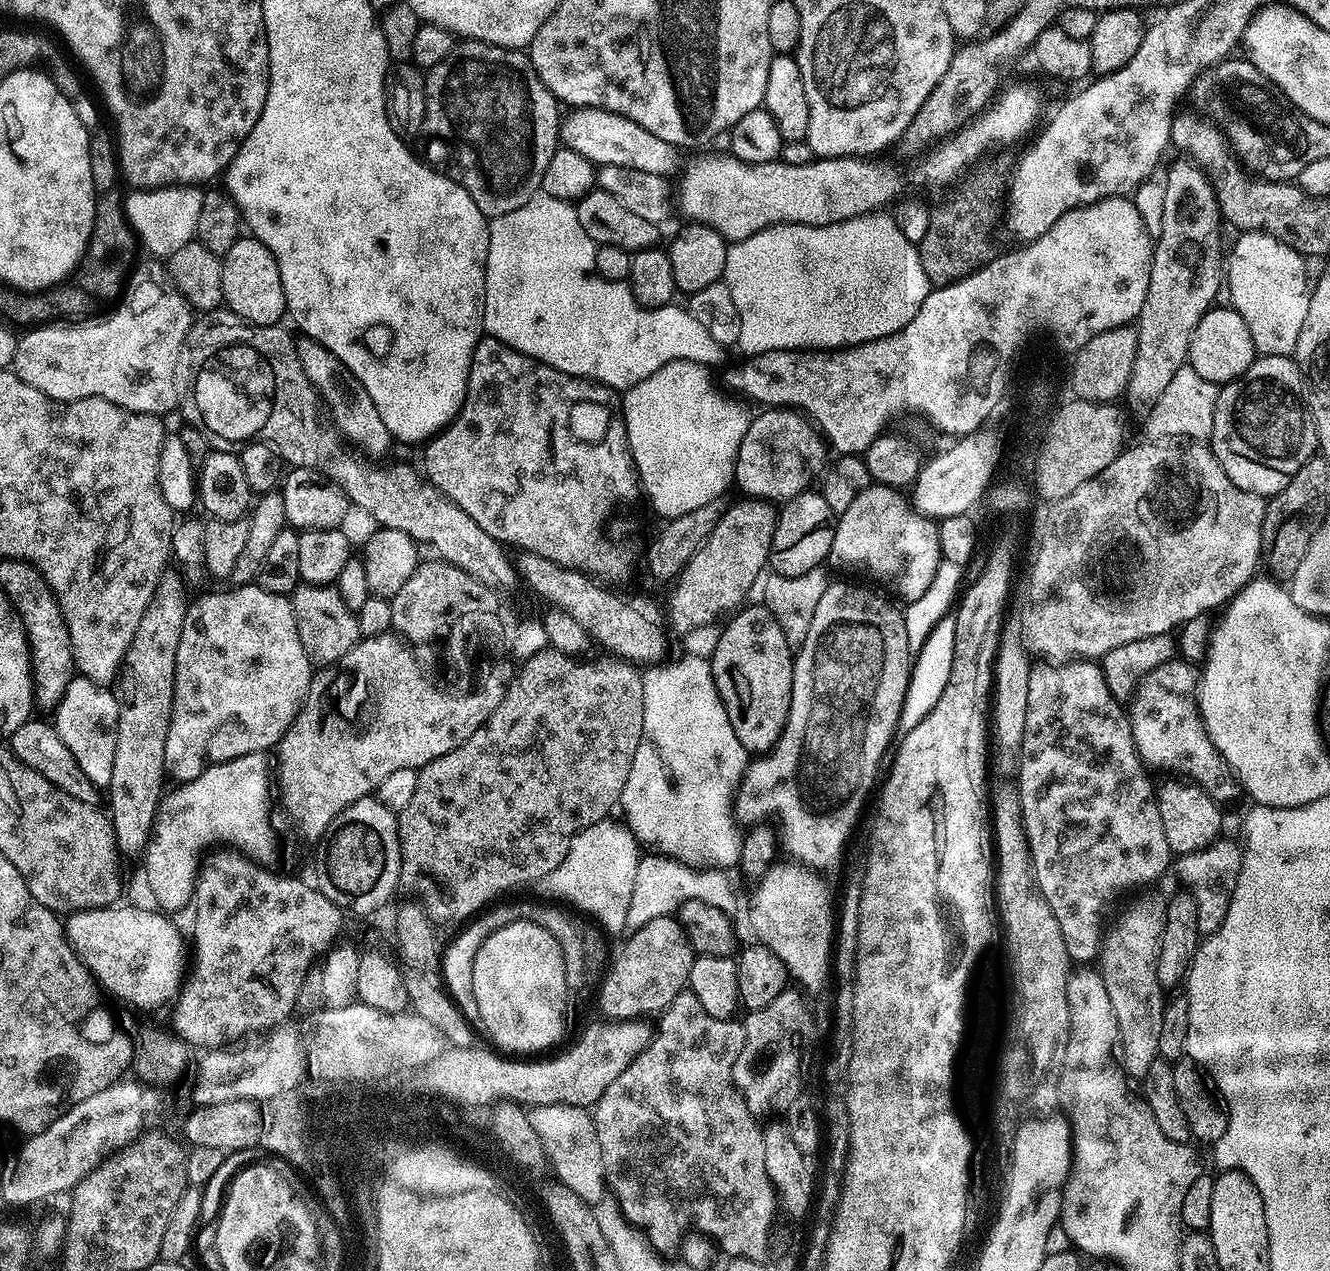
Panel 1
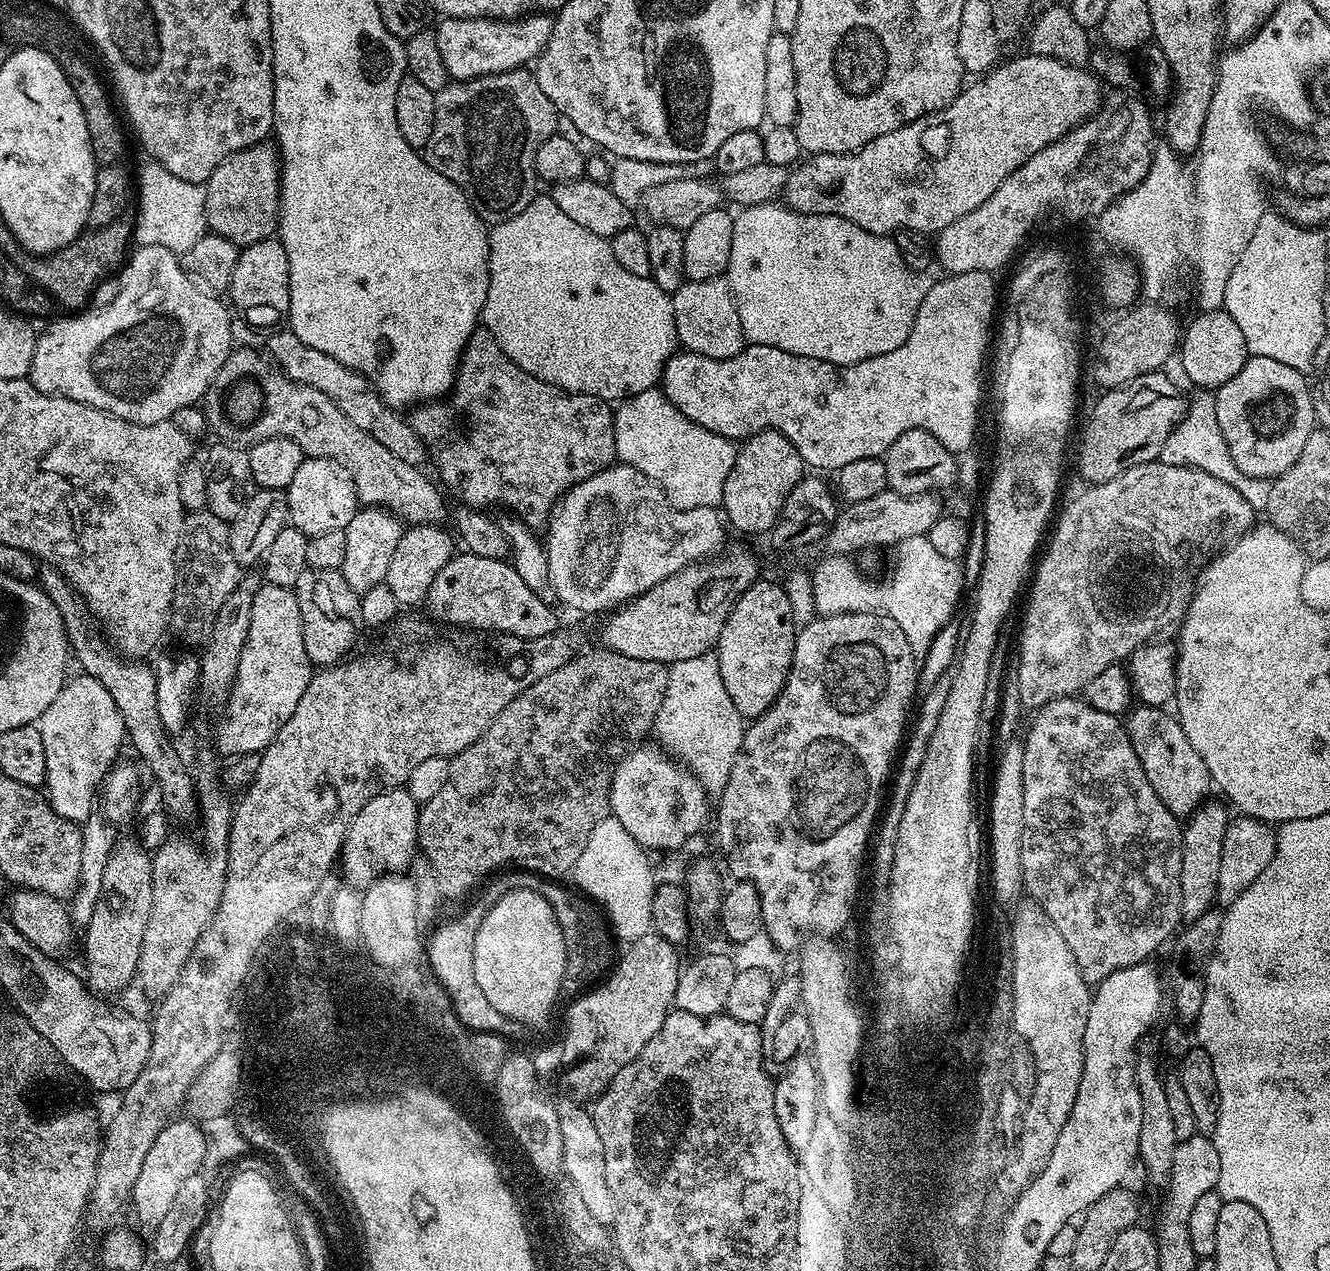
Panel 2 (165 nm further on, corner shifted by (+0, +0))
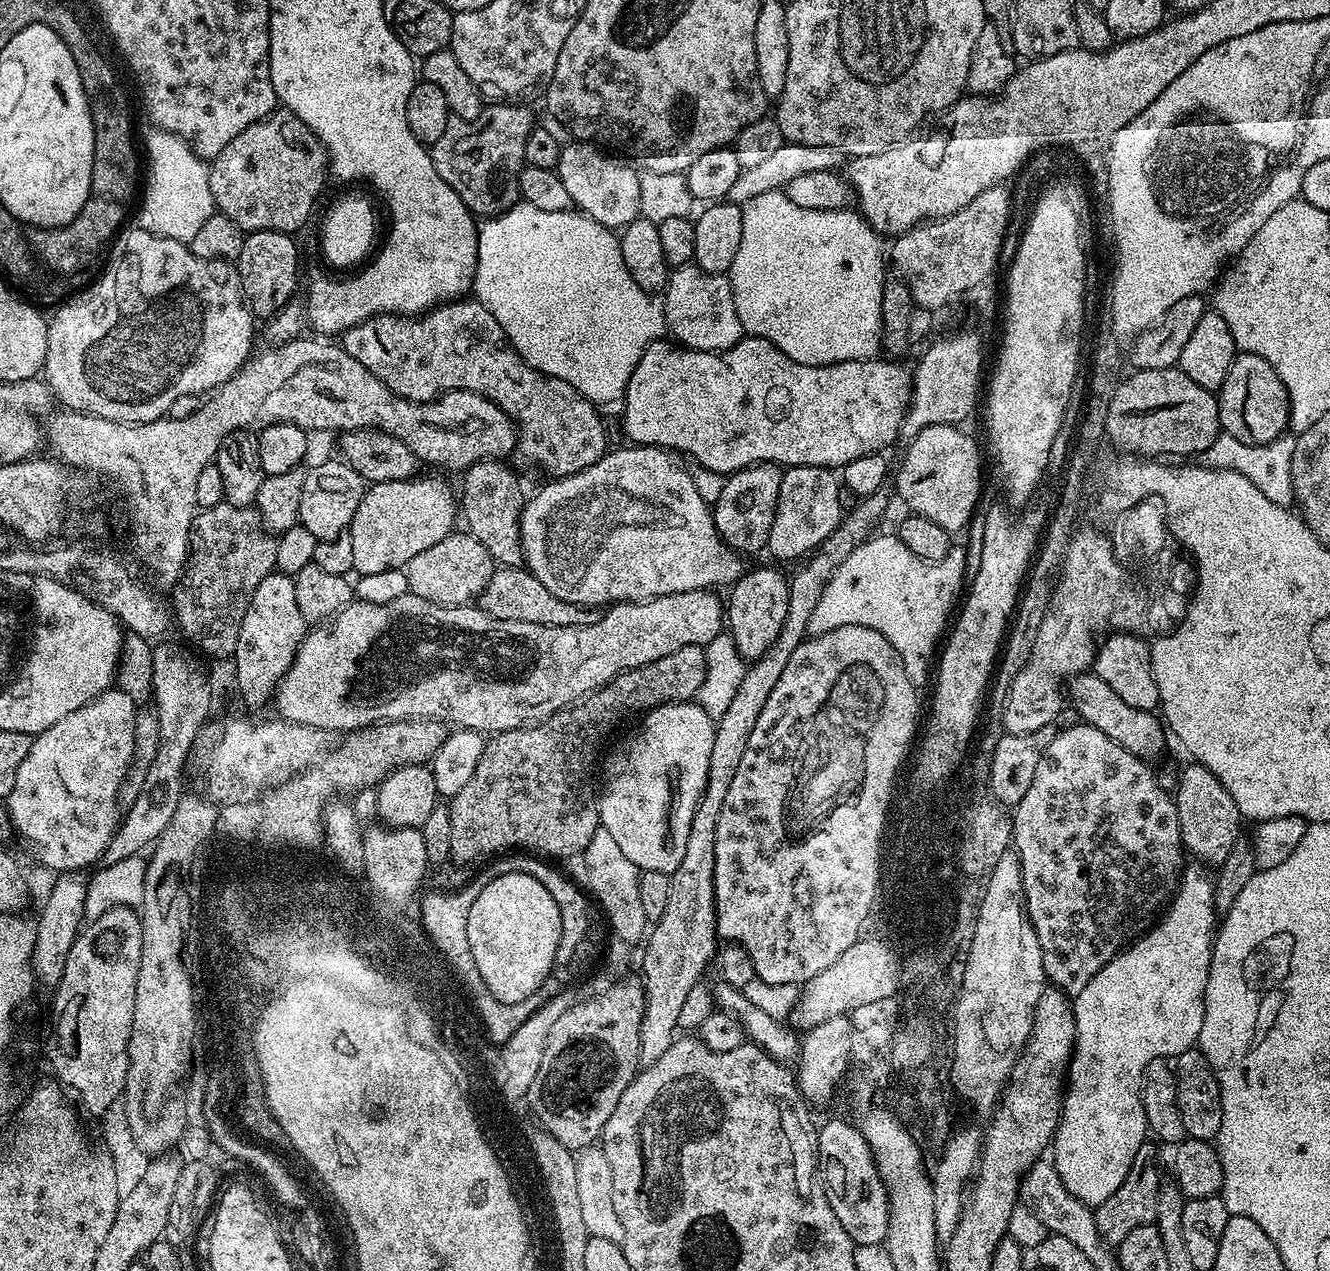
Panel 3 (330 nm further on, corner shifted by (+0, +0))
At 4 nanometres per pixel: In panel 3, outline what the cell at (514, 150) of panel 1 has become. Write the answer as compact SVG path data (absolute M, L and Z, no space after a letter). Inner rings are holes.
M492 102L473 120L449 119L442 138L430 145L434 170L442 174L442 182L449 184L469 212L477 217L501 216L520 200L520 173L526 167L526 138L530 138L534 127L531 110L522 105L520 102Z

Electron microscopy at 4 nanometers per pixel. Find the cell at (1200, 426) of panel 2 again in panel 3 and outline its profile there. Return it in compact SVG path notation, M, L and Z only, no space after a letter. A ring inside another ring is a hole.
M1222 432L1206 451L1200 454L1203 467L1230 471L1242 474L1250 482L1254 482L1258 490L1270 498L1275 505L1291 507L1295 501L1293 494L1293 456L1296 449L1296 439L1293 435L1285 434L1268 444L1246 444L1233 435Z

